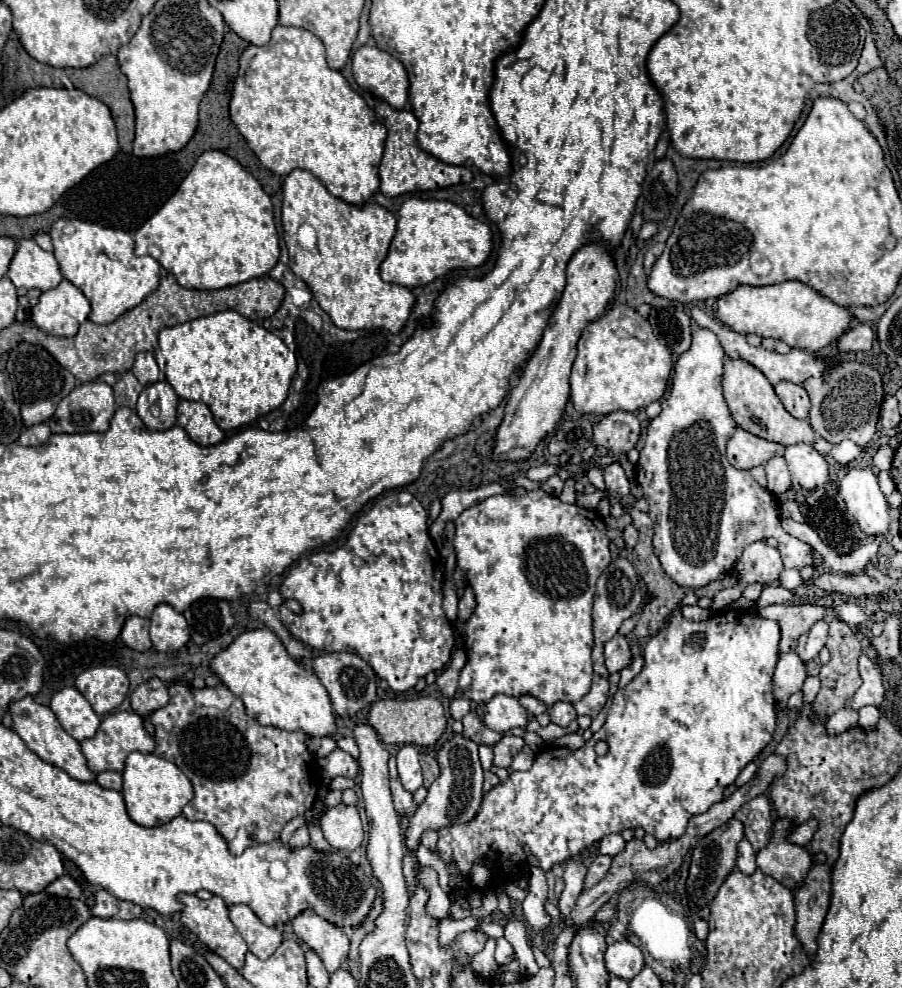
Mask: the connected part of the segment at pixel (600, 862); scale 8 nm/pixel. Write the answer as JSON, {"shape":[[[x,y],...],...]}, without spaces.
{"shape":[[[598,855],[598,857],[592,861],[592,865],[588,867],[586,879],[584,879],[584,889],[594,887],[594,885],[608,873],[610,861],[612,861],[612,857],[606,857],[606,855]]]}

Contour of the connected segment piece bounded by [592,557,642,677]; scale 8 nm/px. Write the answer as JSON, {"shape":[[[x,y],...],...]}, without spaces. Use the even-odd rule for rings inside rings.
{"shape":[[[616,557],[600,575],[598,583],[596,583],[596,595],[594,595],[594,605],[592,605],[592,621],[594,621],[594,649],[592,649],[592,661],[594,661],[594,671],[602,677],[608,677],[608,671],[604,667],[604,645],[606,641],[610,641],[620,625],[638,611],[638,607],[642,605],[640,601],[640,585],[638,585],[638,575],[634,565],[624,559],[624,557]]]}

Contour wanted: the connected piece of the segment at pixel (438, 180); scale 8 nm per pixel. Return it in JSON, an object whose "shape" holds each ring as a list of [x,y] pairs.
{"shape":[[[382,101],[376,107],[376,119],[388,129],[386,149],[384,149],[380,169],[378,169],[380,171],[380,191],[386,197],[398,197],[398,195],[416,193],[416,191],[434,191],[434,189],[444,189],[444,187],[472,181],[470,169],[458,167],[458,165],[446,165],[418,147],[416,143],[418,119],[414,117],[410,109],[394,109]]]}

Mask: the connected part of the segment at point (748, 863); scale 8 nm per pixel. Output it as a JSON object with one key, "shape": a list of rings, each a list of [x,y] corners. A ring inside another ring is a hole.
{"shape":[[[744,837],[740,843],[738,843],[738,861],[736,861],[736,867],[746,873],[746,875],[752,875],[756,871],[756,851],[752,849],[750,841]]]}

